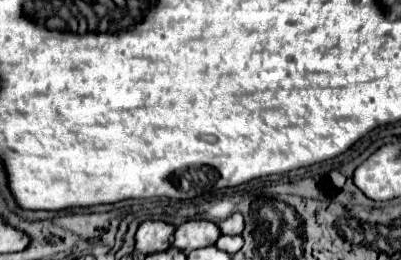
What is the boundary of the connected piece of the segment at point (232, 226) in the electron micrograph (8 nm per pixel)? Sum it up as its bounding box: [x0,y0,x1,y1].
[219,213,245,235]

